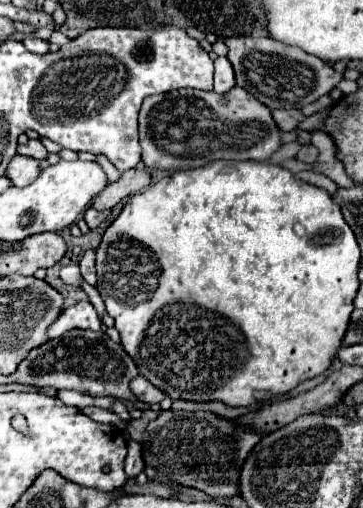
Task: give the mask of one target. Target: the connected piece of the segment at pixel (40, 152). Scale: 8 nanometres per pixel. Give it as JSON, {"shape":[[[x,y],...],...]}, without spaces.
{"shape":[[[27,141],[25,145],[17,147],[17,153],[29,155],[29,157],[35,157],[35,159],[45,159],[47,157],[47,149],[41,145],[41,141]]]}

